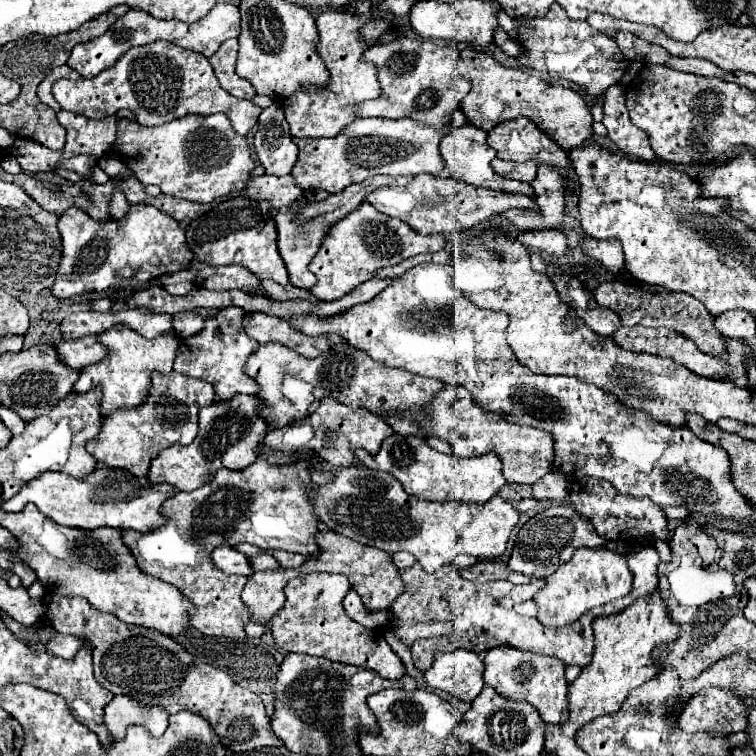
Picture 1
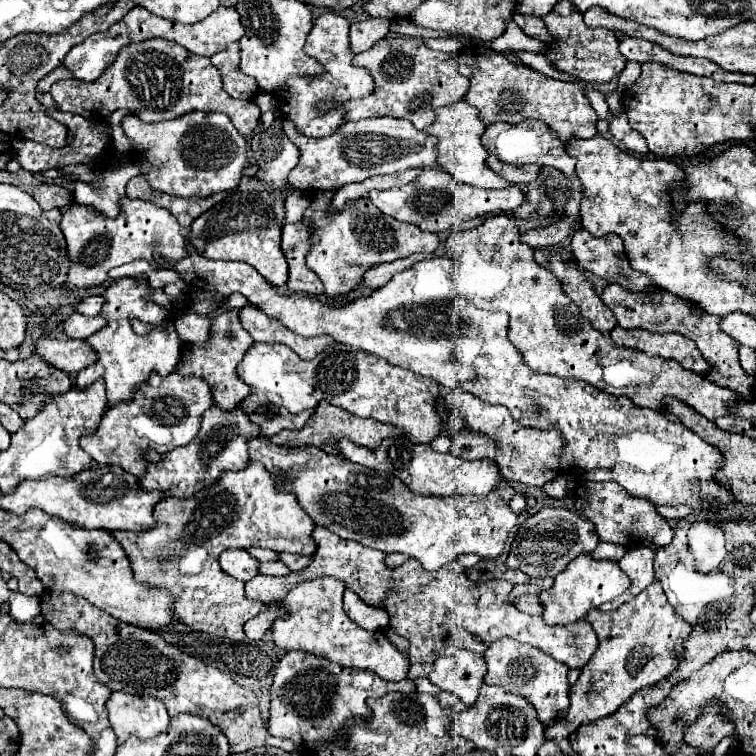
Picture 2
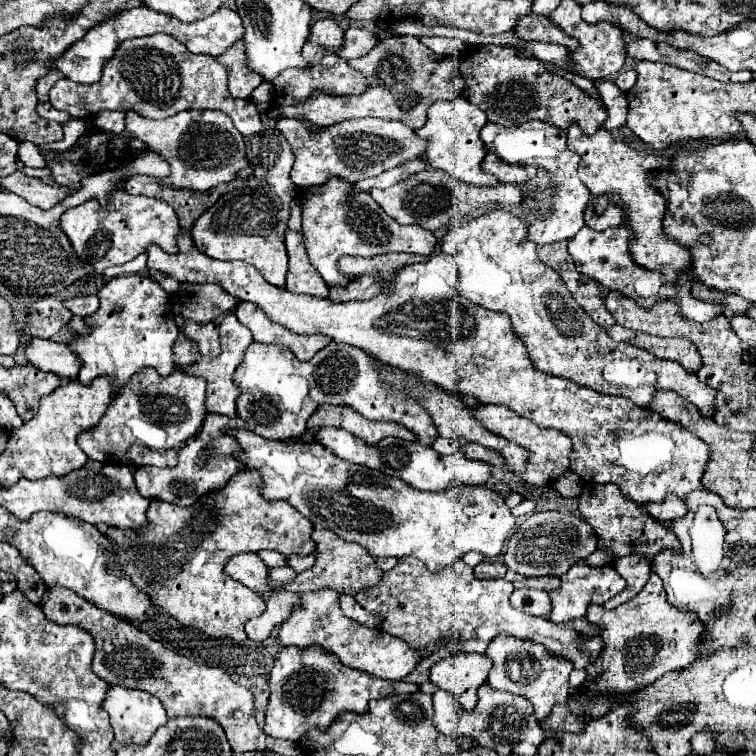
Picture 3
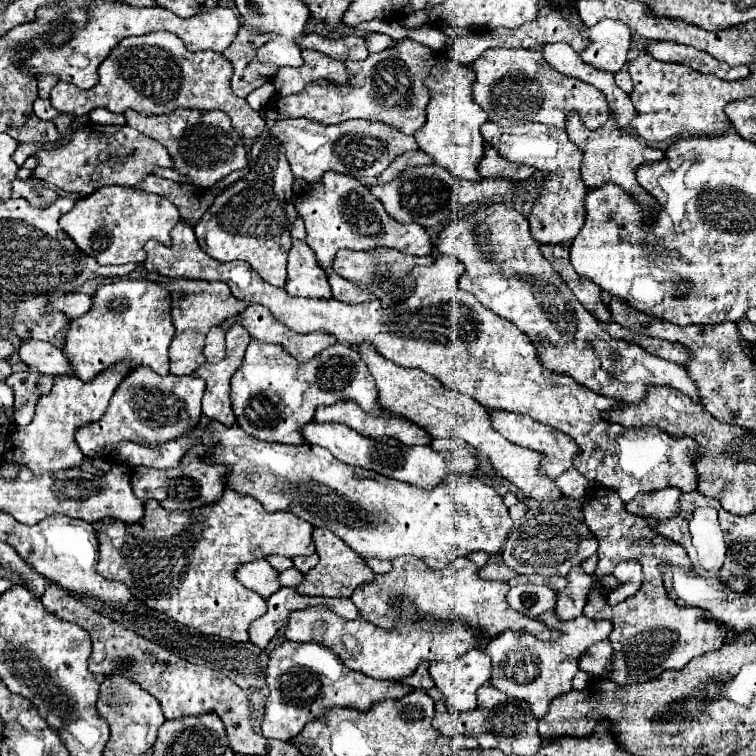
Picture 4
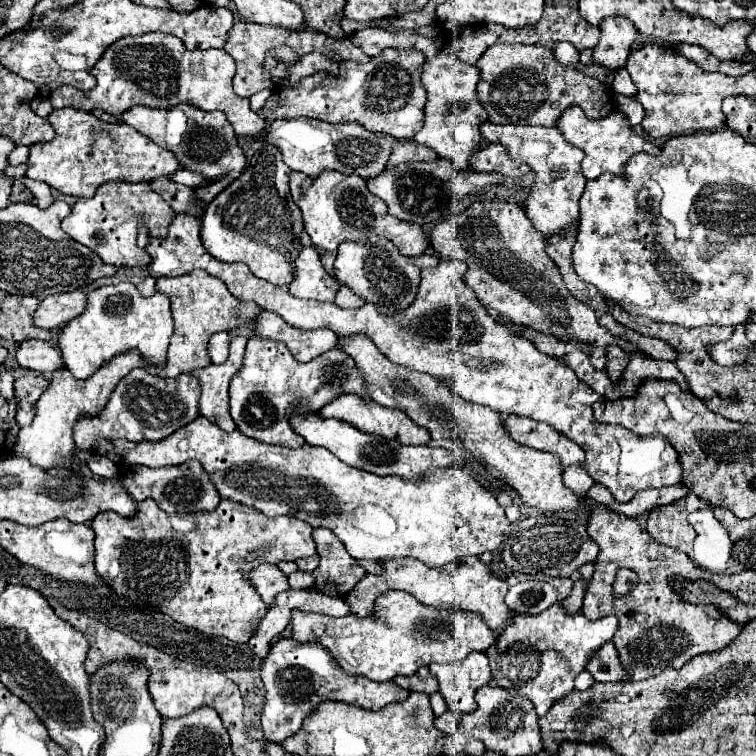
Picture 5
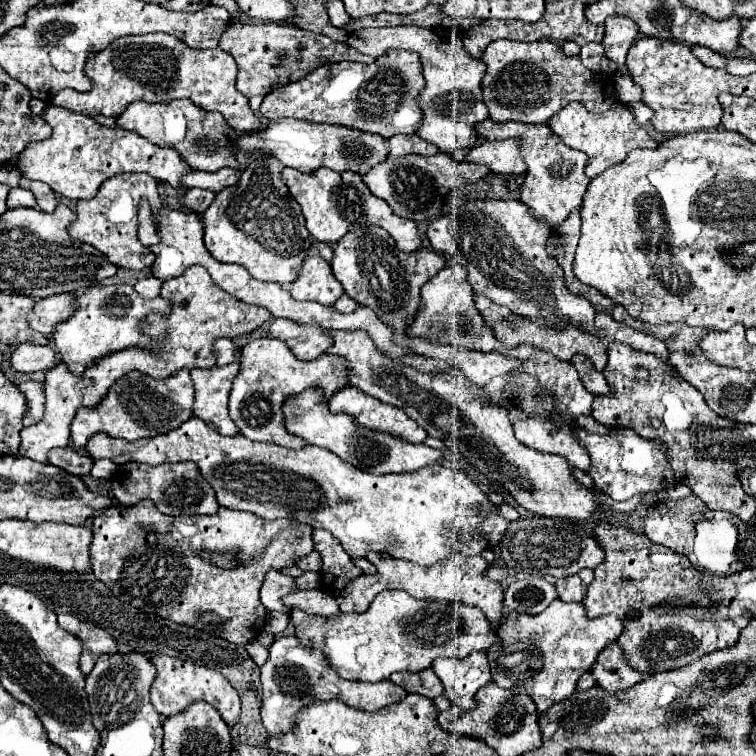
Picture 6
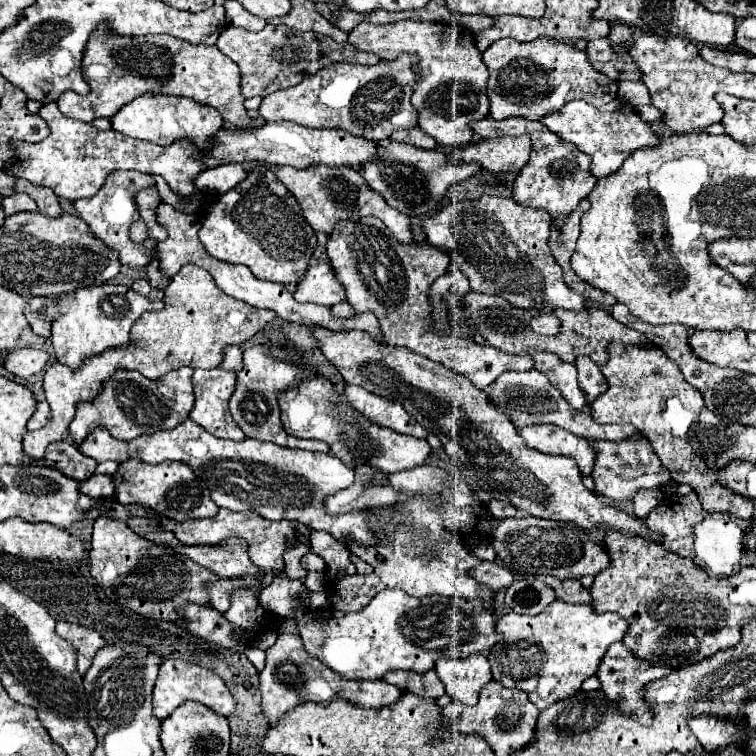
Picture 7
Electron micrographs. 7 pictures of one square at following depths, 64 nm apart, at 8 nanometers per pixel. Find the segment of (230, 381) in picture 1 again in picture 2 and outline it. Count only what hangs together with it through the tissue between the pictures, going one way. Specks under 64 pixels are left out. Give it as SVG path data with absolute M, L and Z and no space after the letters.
M228 308L224 312L220 312L214 320L212 320L212 330L210 330L210 342L206 348L198 348L194 344L186 344L178 362L176 372L178 374L186 374L186 376L198 376L204 378L212 390L212 402L214 406L230 412L232 408L236 408L248 394L250 388L238 378L236 374L236 366L242 362L246 350L254 344L252 336L242 328L240 318L238 318L238 310L236 308Z

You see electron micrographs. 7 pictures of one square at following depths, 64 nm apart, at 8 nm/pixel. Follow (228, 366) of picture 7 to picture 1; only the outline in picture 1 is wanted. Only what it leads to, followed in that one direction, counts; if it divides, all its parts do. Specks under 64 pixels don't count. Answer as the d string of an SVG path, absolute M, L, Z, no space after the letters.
M196 312L174 314L174 332L180 338L196 336L196 332L200 332L200 328L204 328L204 318L200 314L196 314Z

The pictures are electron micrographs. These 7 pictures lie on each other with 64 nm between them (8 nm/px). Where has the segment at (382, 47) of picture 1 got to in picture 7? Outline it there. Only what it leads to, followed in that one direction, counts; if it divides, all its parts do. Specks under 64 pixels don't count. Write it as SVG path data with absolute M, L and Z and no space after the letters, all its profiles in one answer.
M400 56L394 62L382 60L376 66L332 64L294 88L272 92L258 110L264 120L292 120L308 128L346 130L354 136L380 142L390 138L394 130L418 124L418 112L410 104L416 80L412 72L414 62L412 56Z

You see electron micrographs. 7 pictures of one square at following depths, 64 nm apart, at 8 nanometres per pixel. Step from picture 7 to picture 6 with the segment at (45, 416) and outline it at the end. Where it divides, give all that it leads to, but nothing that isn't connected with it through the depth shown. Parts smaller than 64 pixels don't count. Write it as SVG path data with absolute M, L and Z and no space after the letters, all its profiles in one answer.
M20 382L20 390L28 398L30 412L24 416L24 426L38 424L44 418L44 386L40 382Z

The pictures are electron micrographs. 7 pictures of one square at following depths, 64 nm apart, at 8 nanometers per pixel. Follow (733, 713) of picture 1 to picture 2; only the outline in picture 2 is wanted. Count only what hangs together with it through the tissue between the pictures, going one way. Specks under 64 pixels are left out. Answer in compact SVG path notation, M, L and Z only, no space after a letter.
M710 706L686 732L684 740L688 744L692 744L694 748L702 748L702 750L714 750L714 746L724 738L724 736L732 736L734 728L728 720L724 720L724 716L720 714L720 710L714 706Z

